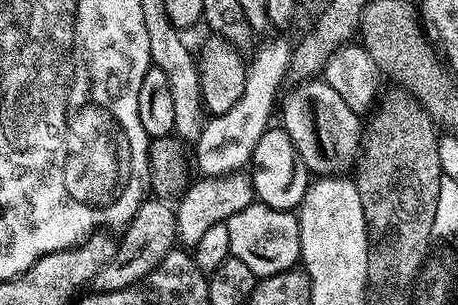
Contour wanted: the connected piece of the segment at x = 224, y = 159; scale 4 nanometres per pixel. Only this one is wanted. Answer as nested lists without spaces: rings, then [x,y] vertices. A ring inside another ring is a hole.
[[[272,41],[249,58],[243,95],[230,111],[211,116],[194,143],[196,165],[204,177],[225,177],[243,170],[250,162],[258,139],[271,124],[270,117],[284,76],[289,76],[294,49],[284,41]]]

